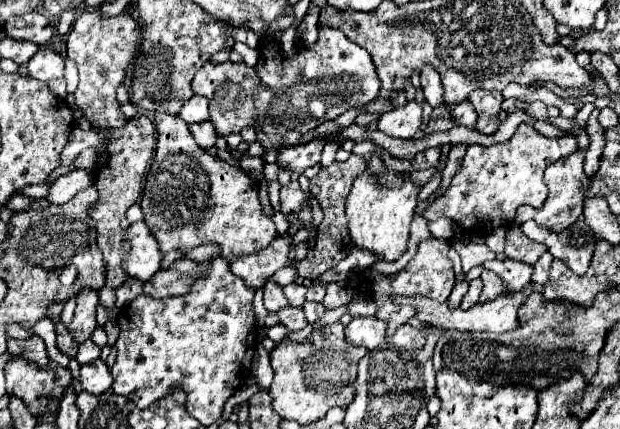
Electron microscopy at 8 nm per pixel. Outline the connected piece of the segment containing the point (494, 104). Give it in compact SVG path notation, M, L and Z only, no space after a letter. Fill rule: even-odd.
M473 90L467 98L477 112L475 130L481 134L495 134L499 128L499 112L503 96L497 90Z

